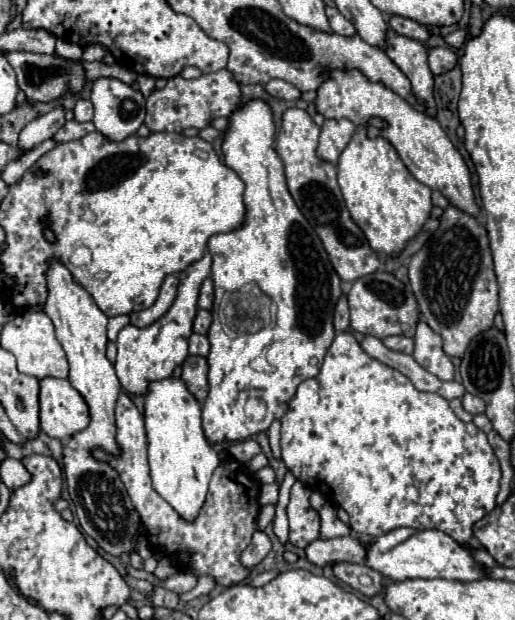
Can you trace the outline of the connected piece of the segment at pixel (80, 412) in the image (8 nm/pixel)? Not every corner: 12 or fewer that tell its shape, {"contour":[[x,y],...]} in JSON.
{"contour":[[40,380],[40,428],[64,440],[88,406],[68,380]]}

